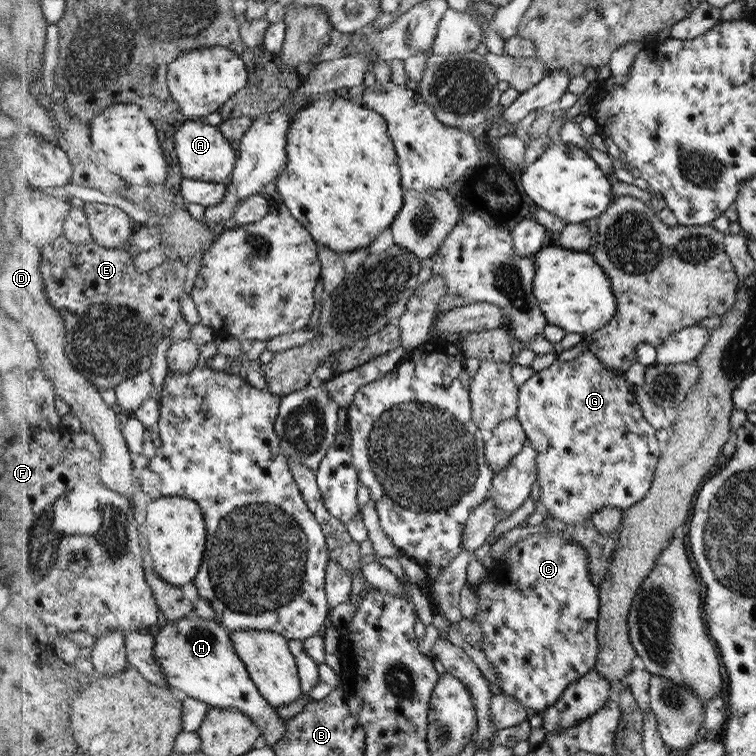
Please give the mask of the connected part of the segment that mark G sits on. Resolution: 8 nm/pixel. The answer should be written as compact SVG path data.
M583 351L574 359L566 362L556 361L552 366L535 372L528 380L526 380L520 391L520 412L517 414L517 419L520 421L521 427L525 430L527 442L538 452L538 486L541 488L539 497L540 508L550 516L558 518L560 522L568 524L568 526L576 526L584 524L590 520L594 513L606 508L606 506L618 507L622 512L636 505L638 501L646 496L646 493L652 488L653 478L656 476L656 462L658 462L658 454L660 454L660 442L656 438L656 430L648 424L648 420L642 416L642 410L636 396L628 389L625 375L612 371L610 367L606 367L605 363L598 358L598 355L592 351Z

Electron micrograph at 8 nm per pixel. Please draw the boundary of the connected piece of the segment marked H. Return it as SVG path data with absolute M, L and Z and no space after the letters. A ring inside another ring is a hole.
M188 616L171 621L162 628L157 638L157 658L170 680L170 687L183 690L188 696L210 704L212 707L242 710L250 714L264 736L262 745L272 747L286 734L286 719L276 713L276 707L262 694L254 682L246 661L238 653L232 632L220 620Z

